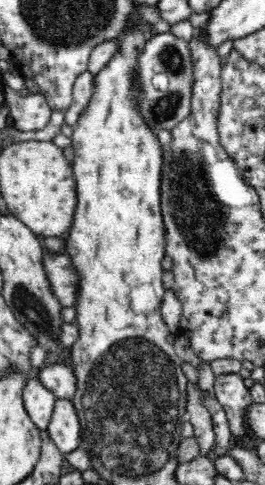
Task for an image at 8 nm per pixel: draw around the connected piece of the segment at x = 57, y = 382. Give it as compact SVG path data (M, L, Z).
M67 363L44 365L37 378L57 398L71 400L76 393L76 376L74 376L74 370Z

